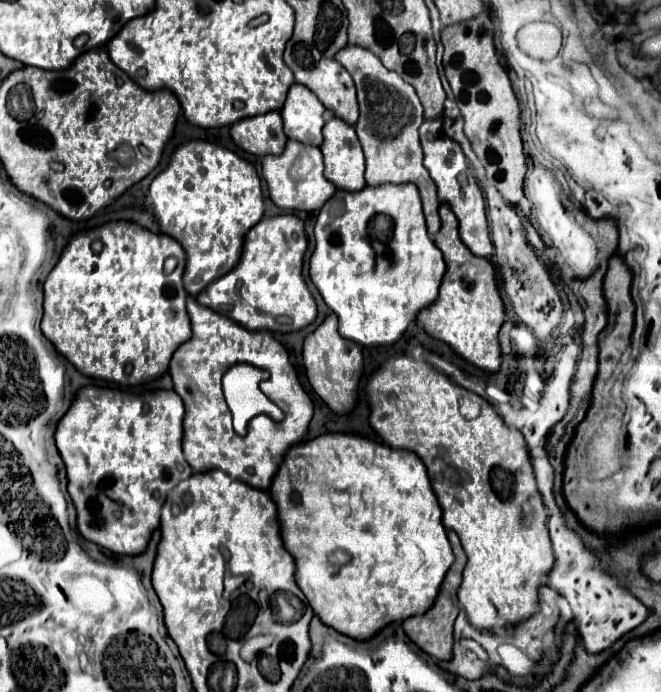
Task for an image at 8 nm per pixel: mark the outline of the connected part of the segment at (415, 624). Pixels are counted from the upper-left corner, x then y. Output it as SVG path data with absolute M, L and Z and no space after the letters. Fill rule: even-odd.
M447 530L449 534L449 542L453 546L453 554L455 554L455 562L451 564L451 570L447 572L445 580L443 580L443 586L439 588L439 598L435 600L435 604L431 606L431 610L427 610L425 614L421 616L411 616L407 620L403 620L403 630L405 634L409 636L411 642L415 642L423 652L431 654L433 658L437 660L449 660L451 658L451 646L453 646L453 622L459 614L459 600L457 600L457 588L461 584L461 572L465 568L465 562L467 562L467 556L461 548L461 542L459 542L459 536L453 532L453 530Z

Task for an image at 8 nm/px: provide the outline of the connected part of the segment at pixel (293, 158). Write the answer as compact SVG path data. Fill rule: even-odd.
M287 140L283 154L263 156L263 176L267 180L269 196L275 206L283 210L303 210L317 212L327 198L335 194L335 184L331 184L323 174L323 154L317 146L307 146L303 142Z

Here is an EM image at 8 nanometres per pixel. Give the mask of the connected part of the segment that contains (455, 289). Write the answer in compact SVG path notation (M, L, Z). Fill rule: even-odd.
M441 204L441 230L435 236L435 244L445 256L447 272L443 276L439 296L435 302L425 306L417 320L425 326L427 334L447 342L457 354L461 354L467 362L475 364L481 370L497 372L501 364L501 350L497 342L497 332L505 322L503 302L497 290L497 274L495 266L489 258L479 258L463 246L459 238L459 222L455 222L455 214L447 204Z

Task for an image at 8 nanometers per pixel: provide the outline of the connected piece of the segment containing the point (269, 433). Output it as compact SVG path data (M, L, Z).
M193 296L187 298L187 312L191 318L193 336L175 350L169 364L173 390L185 402L183 440L181 440L185 460L193 470L219 468L231 478L237 478L257 490L267 490L287 448L303 440L309 420L313 416L313 404L309 396L303 394L303 388L297 384L295 396L299 404L295 410L289 410L285 414L283 422L275 422L265 414L259 414L251 420L247 434L239 438L239 434L235 434L231 426L231 412L221 394L223 374L239 362L253 364L255 368L263 368L269 374L273 374L275 368L271 366L269 360L275 360L277 356L285 356L277 360L287 360L289 354L285 346L281 342L275 342L275 338L267 330L245 330L235 320L225 318L223 314L207 306L201 306Z

